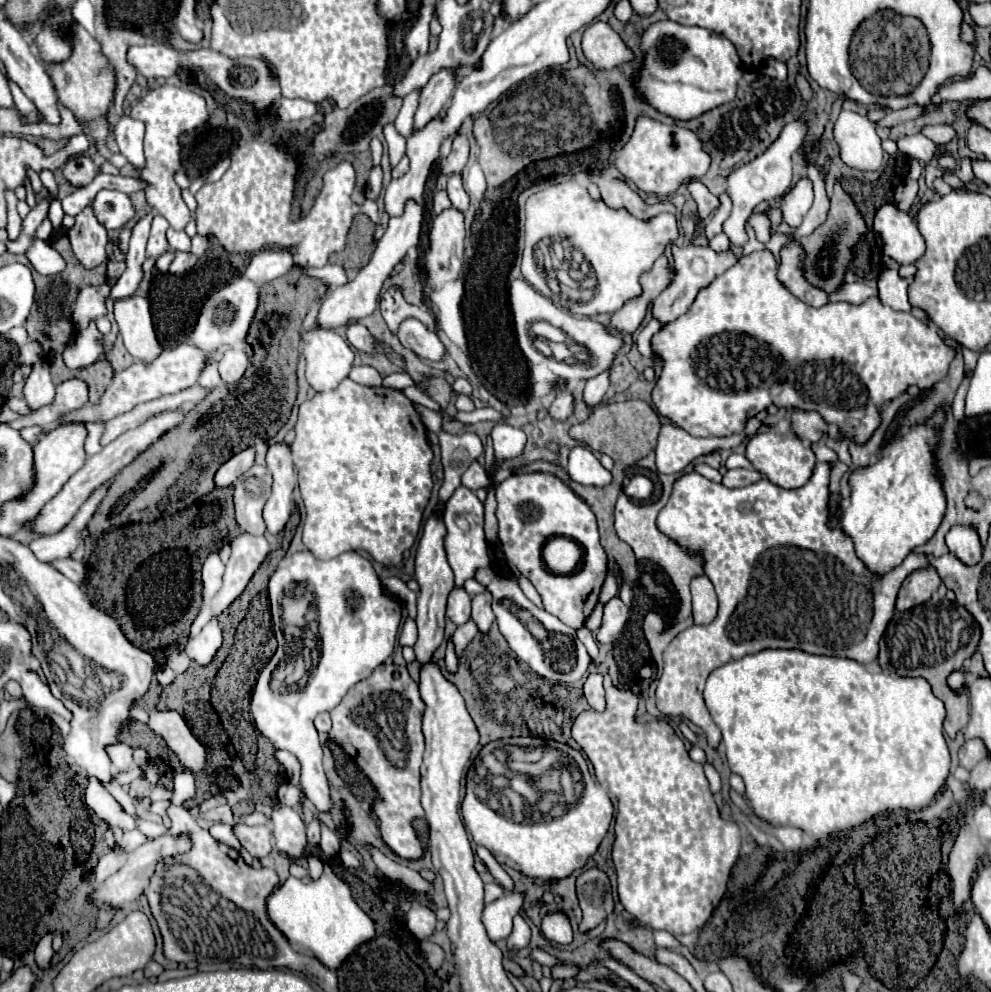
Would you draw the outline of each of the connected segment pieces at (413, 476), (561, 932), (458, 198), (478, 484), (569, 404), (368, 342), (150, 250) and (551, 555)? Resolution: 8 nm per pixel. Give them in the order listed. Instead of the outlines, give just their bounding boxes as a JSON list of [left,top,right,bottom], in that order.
[[290,378,434,566],[542,912,572,944],[448,174,468,212],[462,462,490,492],[548,386,574,420],[348,322,376,352],[146,214,168,258],[542,536,582,574]]

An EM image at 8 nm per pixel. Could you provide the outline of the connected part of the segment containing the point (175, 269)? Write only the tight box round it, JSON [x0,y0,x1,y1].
[170,252,198,274]

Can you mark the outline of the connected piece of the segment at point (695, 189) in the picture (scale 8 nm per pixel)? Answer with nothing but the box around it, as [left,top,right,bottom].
[688,180,720,218]

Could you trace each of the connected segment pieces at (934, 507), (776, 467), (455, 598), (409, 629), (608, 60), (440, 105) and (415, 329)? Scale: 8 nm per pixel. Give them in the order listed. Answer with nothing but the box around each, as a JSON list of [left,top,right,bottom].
[[842,410,946,574],[746,430,816,488],[446,588,472,624],[398,618,416,646],[582,22,632,68],[414,70,456,132],[398,318,446,360]]

